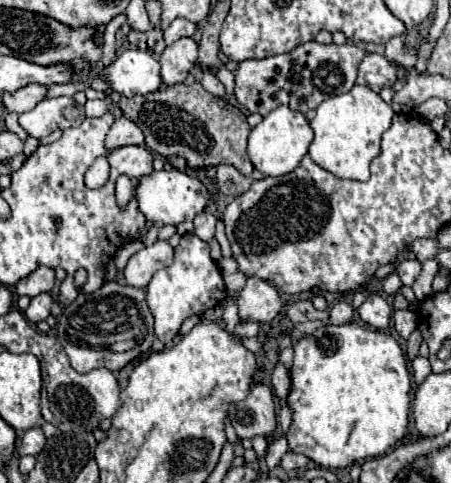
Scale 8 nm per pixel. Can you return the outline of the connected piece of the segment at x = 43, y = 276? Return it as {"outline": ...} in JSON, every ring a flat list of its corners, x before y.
{"outline":[[38,267,28,277,20,279,16,283,16,293,34,297,44,291,50,291,52,287,54,287,54,269,52,267]]}

